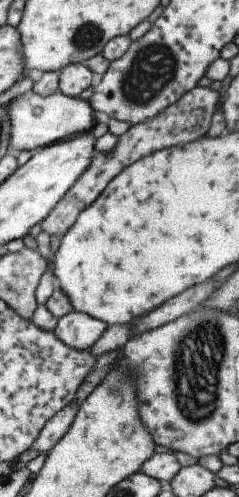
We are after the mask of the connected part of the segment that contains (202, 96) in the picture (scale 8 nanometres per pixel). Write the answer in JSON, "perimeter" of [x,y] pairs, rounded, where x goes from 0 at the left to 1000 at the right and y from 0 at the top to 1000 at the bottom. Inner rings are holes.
{"perimeter":[[[808,175],[640,237],[548,252],[527,268],[494,276],[485,296],[464,308],[439,312],[397,306],[368,340],[351,342],[314,370],[293,374],[268,396],[251,398],[218,425],[167,447],[176,465],[188,465],[205,475],[218,471],[264,475],[310,449],[318,435],[368,416],[439,382],[452,366],[464,366],[469,358],[481,358],[519,338],[644,306],[757,294],[778,286],[808,286],[858,274],[883,249],[908,201],[908,185],[879,181],[879,177]]]}

